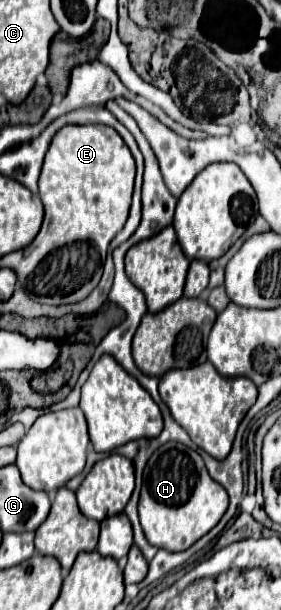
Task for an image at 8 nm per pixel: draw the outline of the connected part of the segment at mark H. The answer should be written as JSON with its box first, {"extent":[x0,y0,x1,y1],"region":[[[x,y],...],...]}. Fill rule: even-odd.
{"extent":[139,441,227,551],"region":[[[169,441],[161,445],[147,461],[139,499],[139,519],[151,545],[167,551],[189,549],[221,521],[227,505],[227,491],[211,479],[201,455],[191,447]]]}

